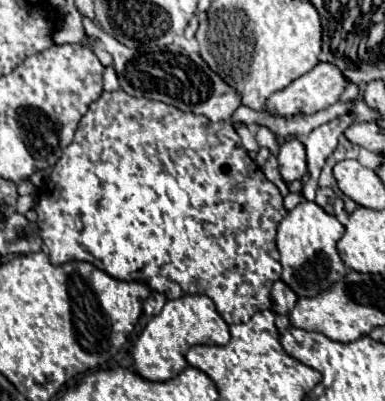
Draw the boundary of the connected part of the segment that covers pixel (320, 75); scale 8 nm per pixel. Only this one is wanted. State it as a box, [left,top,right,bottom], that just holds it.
[265,63,347,119]

